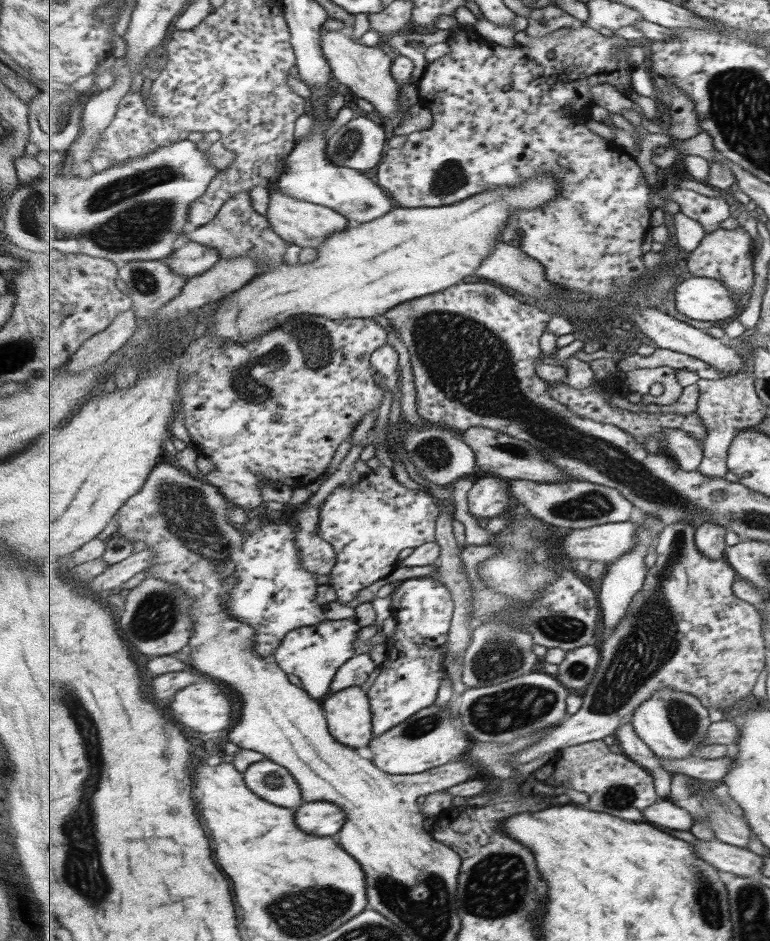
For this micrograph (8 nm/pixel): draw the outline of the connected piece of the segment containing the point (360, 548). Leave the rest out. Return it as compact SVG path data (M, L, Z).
M382 464L357 482L347 482L335 488L321 504L318 533L334 546L336 553L337 562L328 577L337 600L341 604L351 602L368 586L383 579L390 579L390 574L399 566L399 554L405 548L416 549L428 542L435 542L436 524L440 513L440 506L429 491L424 488L406 488L395 480L393 471Z

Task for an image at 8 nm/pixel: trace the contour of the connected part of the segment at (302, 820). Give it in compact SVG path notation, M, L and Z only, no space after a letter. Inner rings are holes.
M309 802L297 810L299 828L315 836L337 834L347 820L347 813L331 802Z

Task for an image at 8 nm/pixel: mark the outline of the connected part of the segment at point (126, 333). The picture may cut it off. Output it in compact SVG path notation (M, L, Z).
M133 309L121 312L111 326L89 338L66 365L70 372L85 372L99 366L127 347L129 338L137 330L137 317Z

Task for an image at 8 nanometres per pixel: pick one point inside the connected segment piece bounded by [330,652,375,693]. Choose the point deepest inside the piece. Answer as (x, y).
(355, 672)

